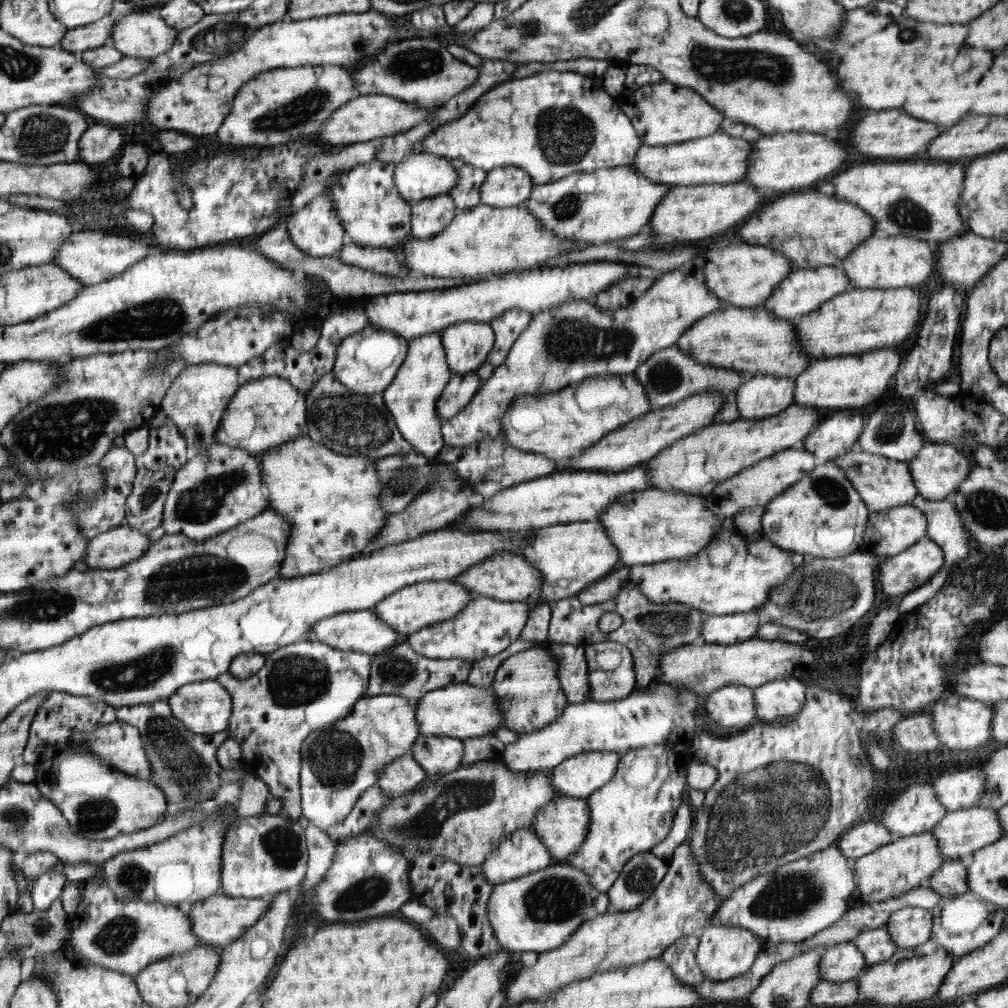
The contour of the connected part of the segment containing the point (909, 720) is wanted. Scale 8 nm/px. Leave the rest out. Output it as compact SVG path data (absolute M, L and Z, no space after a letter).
M903 713L903 719L894 725L895 742L910 752L936 750L941 742L933 724L934 719L928 714Z

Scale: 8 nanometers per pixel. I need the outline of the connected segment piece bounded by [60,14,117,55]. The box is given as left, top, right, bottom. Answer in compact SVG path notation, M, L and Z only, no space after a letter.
M113 14L104 15L100 20L85 24L84 26L68 29L64 34L63 45L60 47L75 55L85 50L98 49L106 44L113 36L116 28L117 17Z

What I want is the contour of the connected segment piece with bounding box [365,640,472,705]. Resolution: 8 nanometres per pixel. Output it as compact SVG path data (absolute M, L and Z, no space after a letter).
M406 640L385 652L373 656L371 662L370 684L367 686L366 697L379 695L400 695L410 699L412 705L433 690L442 689L448 685L464 683L471 674L472 661L462 659L436 660L418 654Z

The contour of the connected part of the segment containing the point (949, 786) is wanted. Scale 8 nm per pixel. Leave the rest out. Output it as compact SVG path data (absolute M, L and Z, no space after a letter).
M962 770L956 774L945 774L930 782L938 802L949 812L976 807L982 798L984 785L986 778L982 770Z

